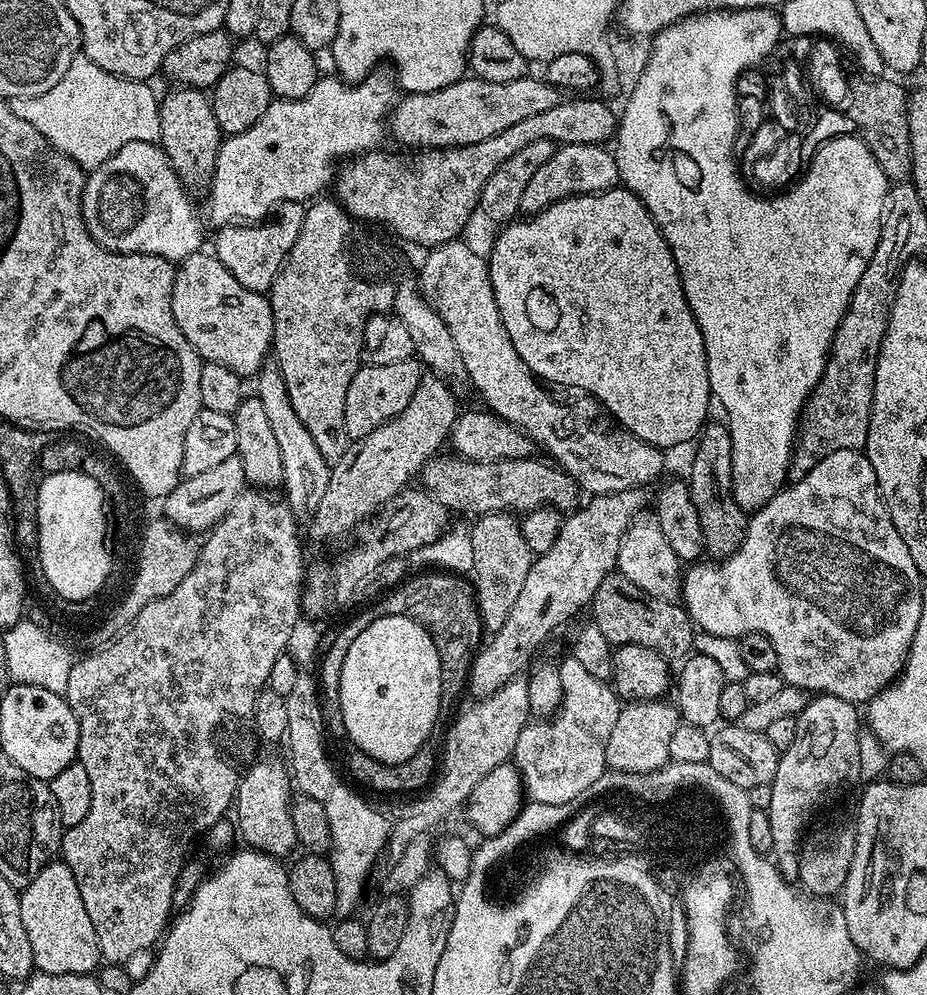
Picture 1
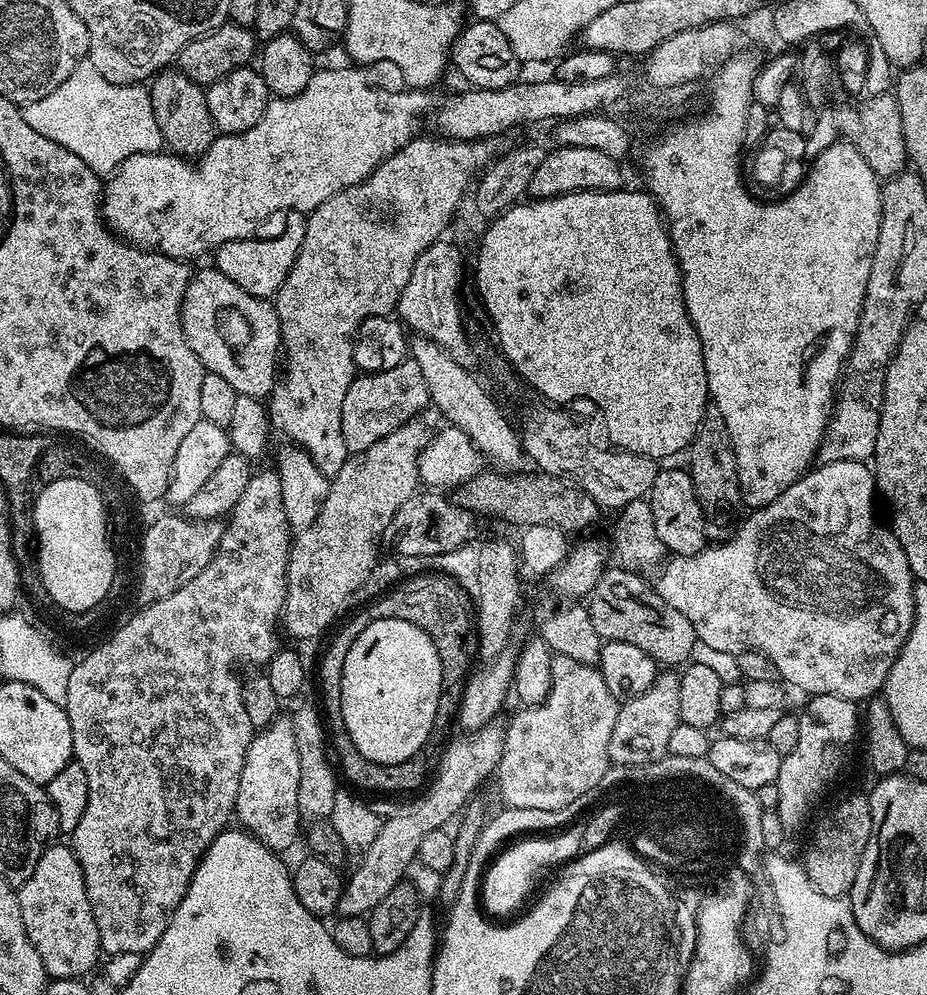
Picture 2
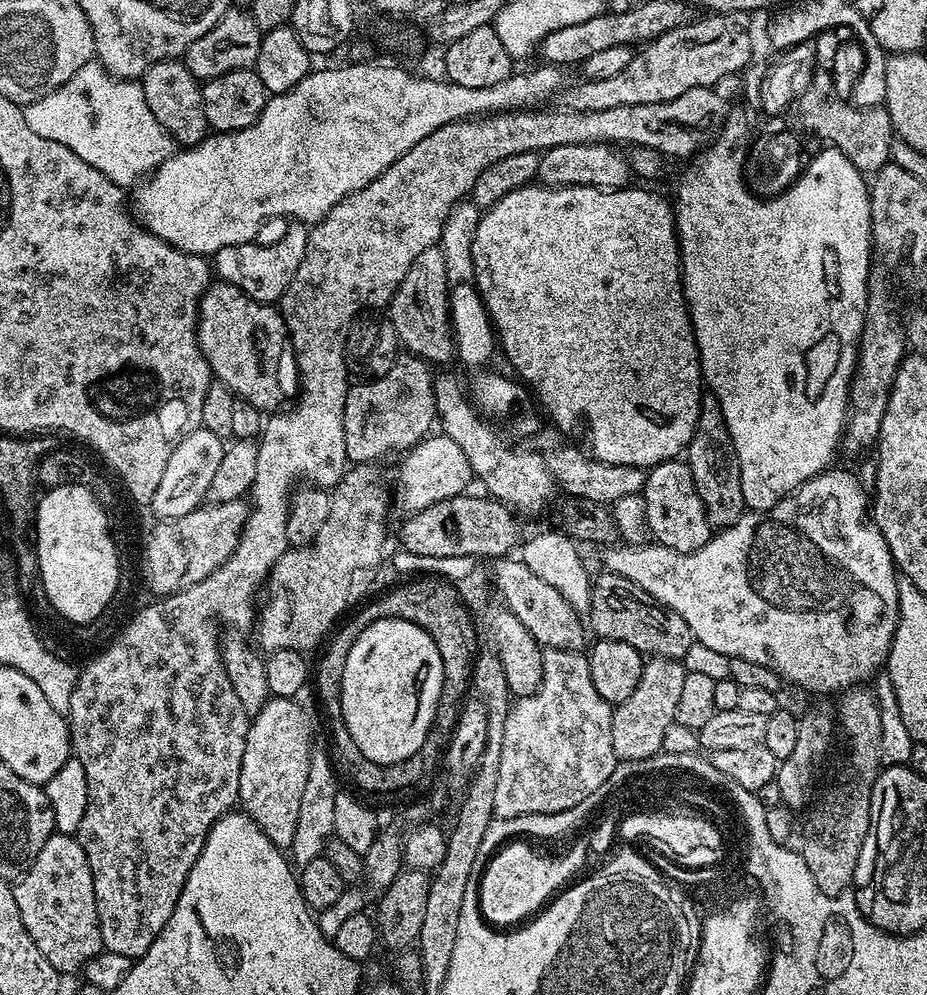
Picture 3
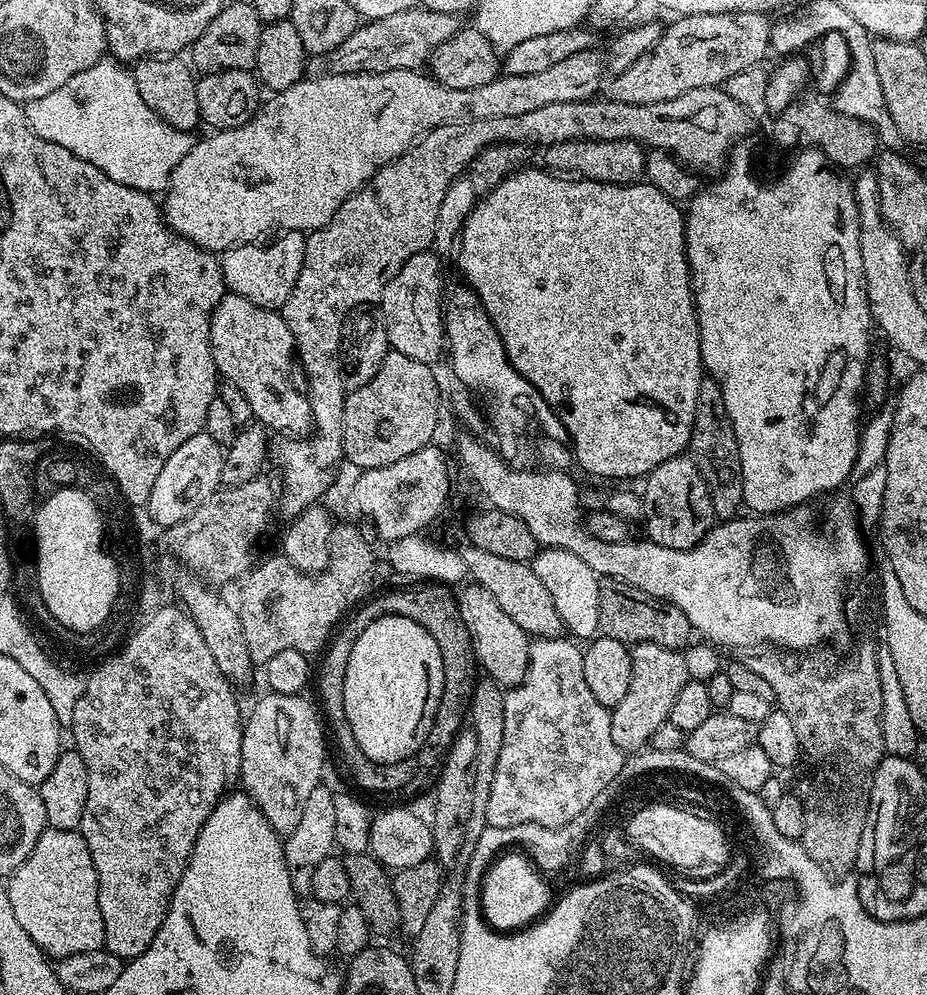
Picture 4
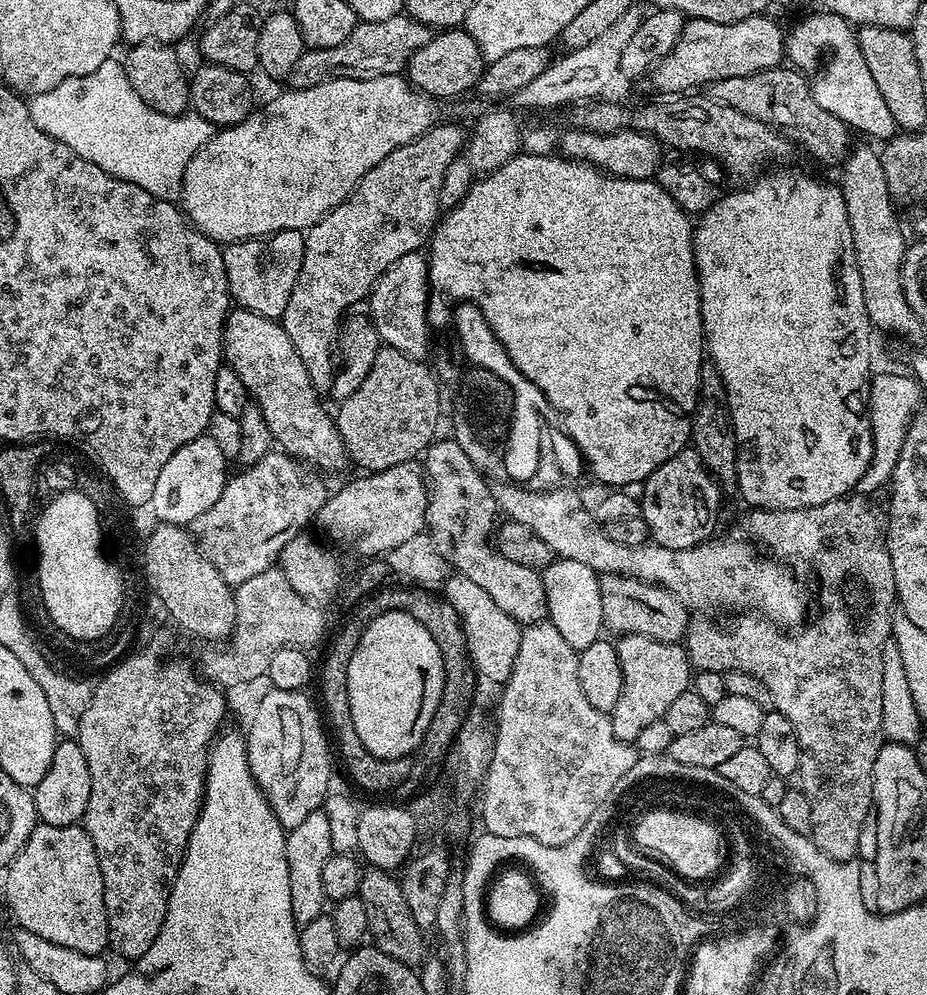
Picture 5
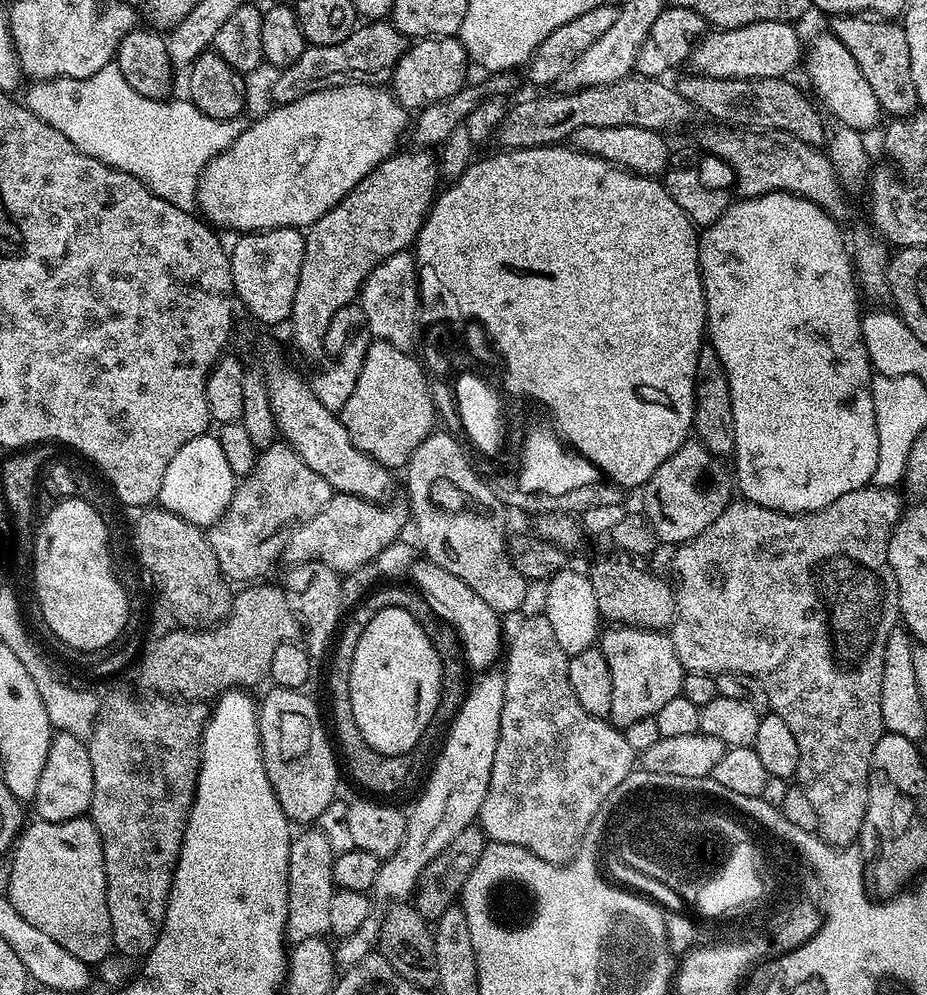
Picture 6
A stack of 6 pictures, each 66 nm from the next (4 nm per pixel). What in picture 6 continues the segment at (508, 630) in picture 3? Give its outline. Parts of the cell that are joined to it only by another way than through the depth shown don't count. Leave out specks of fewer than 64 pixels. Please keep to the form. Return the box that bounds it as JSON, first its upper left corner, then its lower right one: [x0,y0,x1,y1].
[410,558,506,670]

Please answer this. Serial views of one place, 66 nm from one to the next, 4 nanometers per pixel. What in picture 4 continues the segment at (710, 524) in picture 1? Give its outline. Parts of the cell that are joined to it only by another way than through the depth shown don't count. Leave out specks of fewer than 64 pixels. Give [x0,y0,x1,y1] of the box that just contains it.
[687,378,744,520]

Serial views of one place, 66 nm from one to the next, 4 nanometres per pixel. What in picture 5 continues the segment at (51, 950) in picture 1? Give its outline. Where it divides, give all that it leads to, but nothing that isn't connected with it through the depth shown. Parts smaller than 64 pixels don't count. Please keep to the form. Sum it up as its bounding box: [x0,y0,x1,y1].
[4,823,109,956]

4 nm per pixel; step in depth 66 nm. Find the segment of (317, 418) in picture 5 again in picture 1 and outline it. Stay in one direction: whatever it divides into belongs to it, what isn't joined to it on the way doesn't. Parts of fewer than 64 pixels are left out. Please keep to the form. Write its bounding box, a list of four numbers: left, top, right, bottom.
[172,250,274,378]

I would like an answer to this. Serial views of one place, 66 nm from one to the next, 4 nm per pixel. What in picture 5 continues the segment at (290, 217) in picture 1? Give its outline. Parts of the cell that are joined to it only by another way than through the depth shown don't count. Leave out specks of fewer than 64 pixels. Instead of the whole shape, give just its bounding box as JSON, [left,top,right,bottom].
[223,228,305,320]

